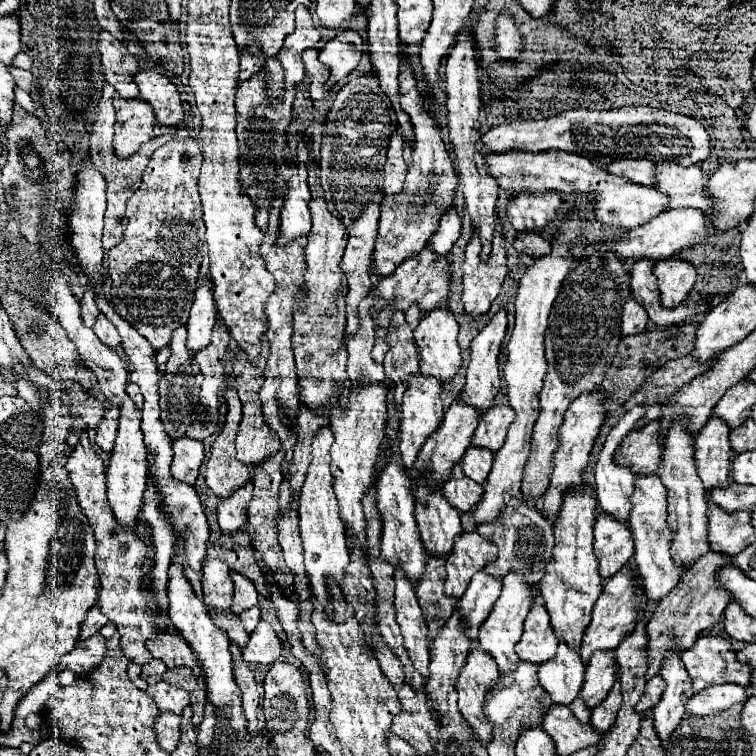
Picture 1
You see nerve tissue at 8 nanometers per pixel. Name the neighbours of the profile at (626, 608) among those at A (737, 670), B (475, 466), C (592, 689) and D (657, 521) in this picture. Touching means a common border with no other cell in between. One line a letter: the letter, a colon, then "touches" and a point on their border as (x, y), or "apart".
A: apart
B: apart
C: touches (597, 650)
D: touches (642, 578)

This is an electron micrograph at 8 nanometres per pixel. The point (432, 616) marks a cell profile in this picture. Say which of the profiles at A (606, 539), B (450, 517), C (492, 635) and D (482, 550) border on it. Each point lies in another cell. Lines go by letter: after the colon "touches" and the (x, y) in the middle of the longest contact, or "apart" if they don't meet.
A: apart
B: touches (437, 557)
C: apart
D: touches (445, 581)

